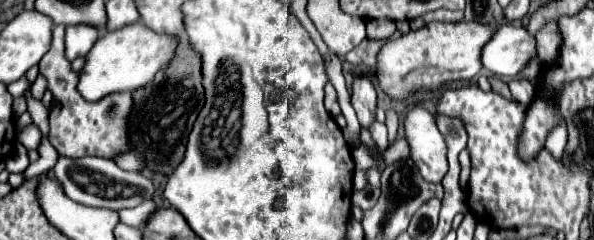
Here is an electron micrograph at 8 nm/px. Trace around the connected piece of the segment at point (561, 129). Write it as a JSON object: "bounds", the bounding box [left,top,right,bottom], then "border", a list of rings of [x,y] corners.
{"bounds":[545,118,567,160],"border":[[[561,118],[559,126],[557,126],[557,128],[549,134],[545,148],[551,152],[551,156],[553,156],[555,160],[563,160],[563,150],[565,150],[565,144],[567,144],[567,130],[565,130],[563,118]]]}

